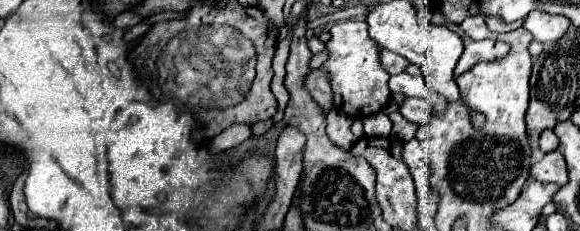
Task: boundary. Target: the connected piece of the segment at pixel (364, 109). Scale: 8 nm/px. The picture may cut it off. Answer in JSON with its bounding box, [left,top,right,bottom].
[321,20,391,118]

